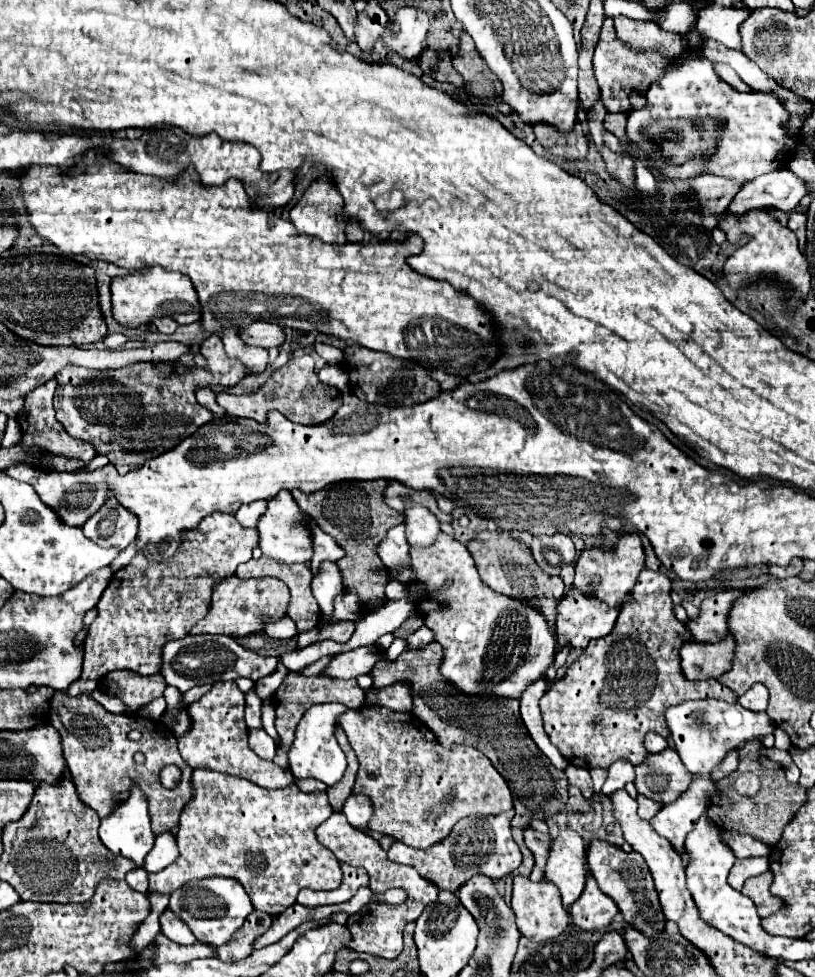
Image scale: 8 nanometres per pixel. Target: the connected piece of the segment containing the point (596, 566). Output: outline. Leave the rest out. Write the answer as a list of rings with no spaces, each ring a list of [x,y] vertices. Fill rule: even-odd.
[[[621,533],[621,537],[615,541],[611,551],[605,551],[601,547],[589,547],[581,553],[581,557],[575,561],[575,587],[585,591],[587,597],[597,597],[611,607],[621,605],[623,601],[631,599],[629,591],[637,583],[637,577],[641,569],[645,567],[645,555],[641,547],[641,539],[637,533]]]

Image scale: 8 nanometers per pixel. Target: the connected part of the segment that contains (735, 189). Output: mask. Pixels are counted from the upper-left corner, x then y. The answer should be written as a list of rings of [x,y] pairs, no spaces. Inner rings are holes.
[[[705,173],[691,179],[691,189],[699,199],[701,215],[711,215],[729,209],[733,197],[741,191],[741,183]]]

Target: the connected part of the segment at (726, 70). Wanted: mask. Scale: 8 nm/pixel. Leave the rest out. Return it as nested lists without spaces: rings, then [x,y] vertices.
[[[715,65],[715,71],[717,71],[717,75],[719,75],[725,83],[729,83],[731,87],[735,87],[737,91],[743,91],[743,93],[751,93],[751,91],[753,91],[747,83],[741,81],[741,77],[739,77],[731,67],[727,67],[727,65]]]

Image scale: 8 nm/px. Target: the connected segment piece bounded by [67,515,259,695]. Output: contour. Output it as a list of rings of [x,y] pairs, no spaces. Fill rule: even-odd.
[[[209,515],[195,531],[187,531],[183,547],[171,559],[151,565],[143,555],[135,555],[133,561],[143,561],[143,567],[127,565],[117,571],[97,603],[99,615],[85,639],[83,673],[67,693],[93,691],[99,679],[115,669],[129,669],[141,675],[157,673],[163,645],[189,635],[191,627],[207,615],[213,587],[235,575],[235,569],[251,559],[257,545],[257,531],[241,527],[233,515]]]

